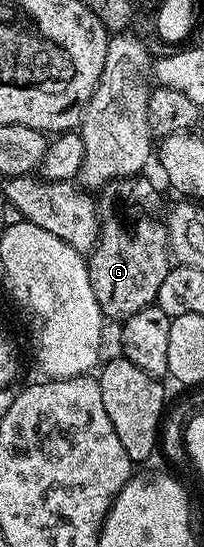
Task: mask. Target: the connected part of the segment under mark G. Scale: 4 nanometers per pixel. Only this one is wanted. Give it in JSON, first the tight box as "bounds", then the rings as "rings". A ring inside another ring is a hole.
{"bounds":[89,174,172,322],"rings":[[[146,174],[123,176],[111,180],[97,193],[98,206],[98,245],[89,253],[90,281],[92,294],[96,294],[96,302],[100,302],[103,317],[110,316],[115,322],[121,322],[127,316],[136,314],[136,310],[144,310],[158,299],[160,282],[170,273],[172,253],[166,235],[163,217],[158,217],[162,208],[162,196],[154,189],[152,181]]]}

